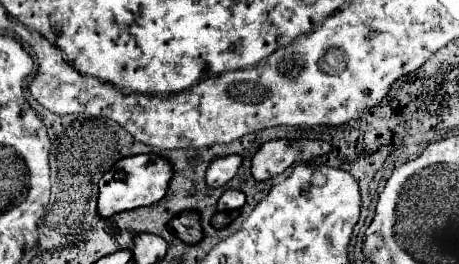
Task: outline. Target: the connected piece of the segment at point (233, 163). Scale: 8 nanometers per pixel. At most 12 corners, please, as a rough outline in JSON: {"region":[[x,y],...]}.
{"region":[[240,156],[214,160],[206,172],[210,188],[224,186],[234,178]]}

